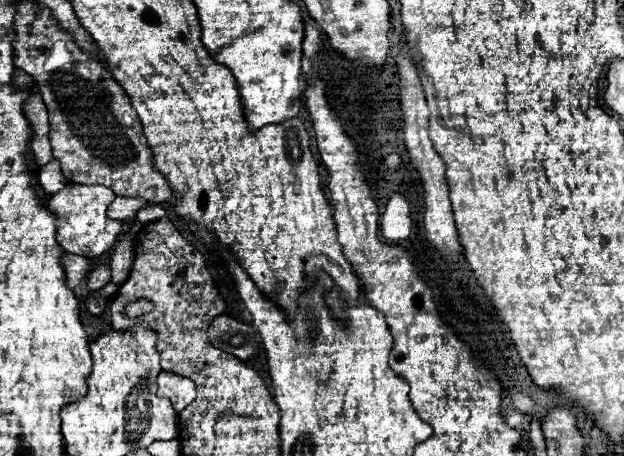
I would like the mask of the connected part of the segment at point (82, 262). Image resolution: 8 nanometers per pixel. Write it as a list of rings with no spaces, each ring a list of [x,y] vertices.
[[[63,253],[61,265],[63,265],[63,269],[65,269],[67,285],[69,285],[71,289],[75,289],[75,287],[85,279],[85,275],[87,275],[87,271],[89,271],[89,267],[91,267],[91,261],[87,261],[87,257]]]

